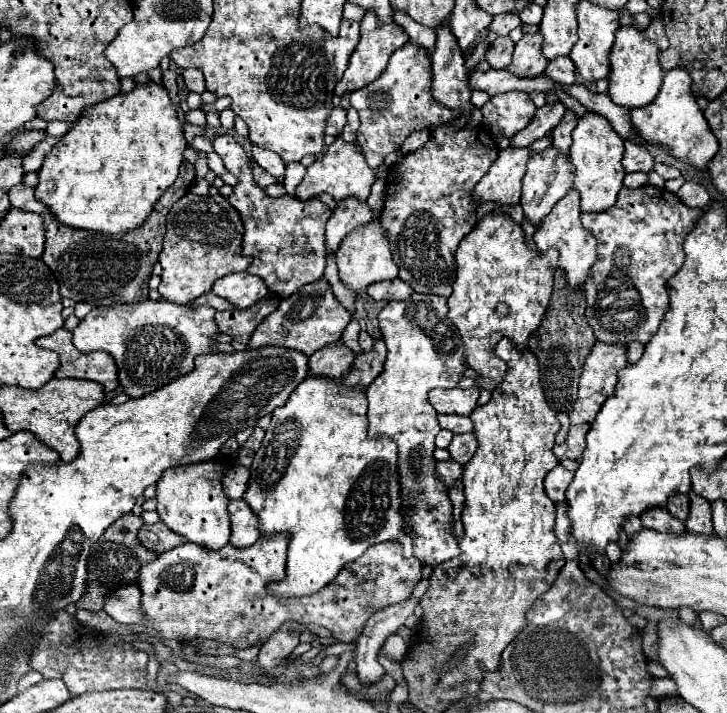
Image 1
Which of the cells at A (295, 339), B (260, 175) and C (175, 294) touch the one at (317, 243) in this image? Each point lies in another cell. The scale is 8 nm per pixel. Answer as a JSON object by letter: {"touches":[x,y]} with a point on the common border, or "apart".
{"A":{"touches":[301,287]},"B":{"touches":[253,176]},"C":{"touches":[239,218]}}

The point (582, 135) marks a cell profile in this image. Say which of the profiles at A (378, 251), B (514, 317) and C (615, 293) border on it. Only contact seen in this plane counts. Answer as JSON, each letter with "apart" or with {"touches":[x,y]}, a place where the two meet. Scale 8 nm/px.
{"A":"apart","B":"apart","C":{"touches":[608,208]}}

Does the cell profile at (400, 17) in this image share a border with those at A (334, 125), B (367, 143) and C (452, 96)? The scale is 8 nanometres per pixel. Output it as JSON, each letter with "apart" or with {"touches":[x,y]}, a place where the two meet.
{"A":"apart","B":{"touches":[420,45]},"C":{"touches":[435,41]}}

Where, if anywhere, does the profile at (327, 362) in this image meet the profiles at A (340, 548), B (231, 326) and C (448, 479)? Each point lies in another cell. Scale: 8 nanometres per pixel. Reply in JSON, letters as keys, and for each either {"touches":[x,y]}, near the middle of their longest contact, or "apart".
{"A":{"touches":[325,377]},"B":"apart","C":"apart"}

